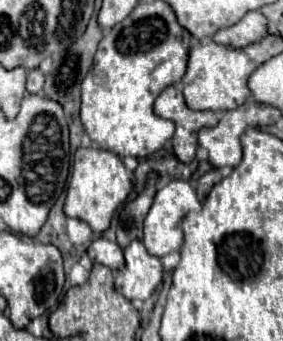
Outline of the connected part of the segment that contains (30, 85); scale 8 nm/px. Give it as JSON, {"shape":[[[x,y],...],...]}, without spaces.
{"shape":[[[32,69],[32,71],[28,71],[28,83],[26,83],[26,89],[30,91],[30,93],[40,93],[42,91],[42,87],[44,87],[44,73],[40,71],[40,69]]]}

